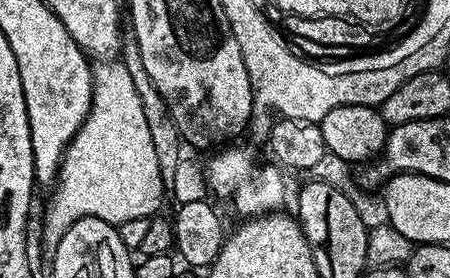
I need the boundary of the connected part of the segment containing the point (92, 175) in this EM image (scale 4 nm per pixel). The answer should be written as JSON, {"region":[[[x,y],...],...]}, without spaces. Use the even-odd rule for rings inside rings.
{"region":[[[101,61],[92,70],[93,100],[89,116],[65,150],[51,191],[53,196],[45,207],[41,243],[49,253],[63,241],[63,233],[83,217],[99,217],[116,225],[135,221],[135,217],[149,219],[160,212],[157,210],[161,207],[163,190],[158,158],[134,82],[120,61]]]}

